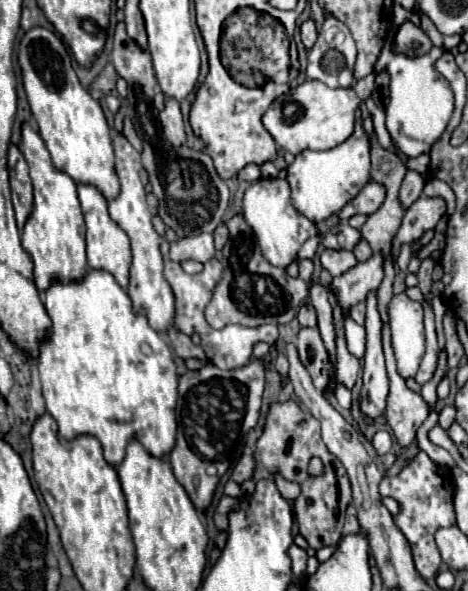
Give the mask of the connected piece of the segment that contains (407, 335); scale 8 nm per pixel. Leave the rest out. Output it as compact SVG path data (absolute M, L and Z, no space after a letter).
M405 292L391 298L387 306L391 346L397 360L397 372L401 378L413 378L419 362L425 354L425 330L423 330L423 308L413 302Z

